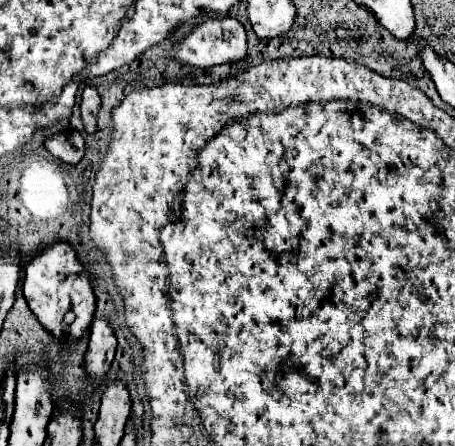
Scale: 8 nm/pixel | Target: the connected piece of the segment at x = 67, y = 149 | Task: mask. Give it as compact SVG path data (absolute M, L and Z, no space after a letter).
M72 131L72 133L60 133L60 135L54 135L52 139L48 139L46 143L46 149L62 159L64 163L70 163L70 165L76 165L84 153L86 153L86 147L84 147L84 137L78 133L78 131Z

